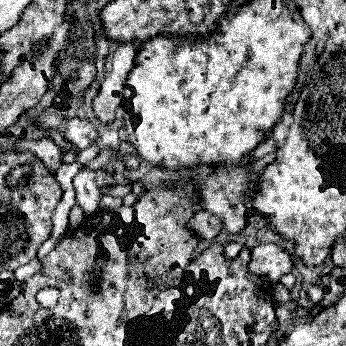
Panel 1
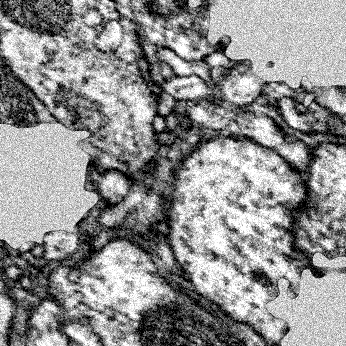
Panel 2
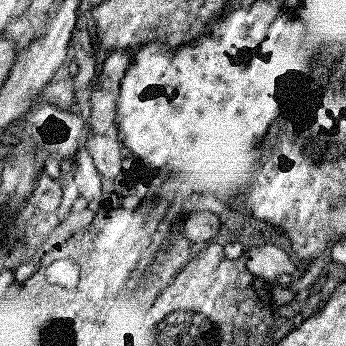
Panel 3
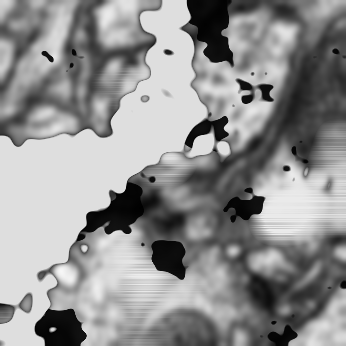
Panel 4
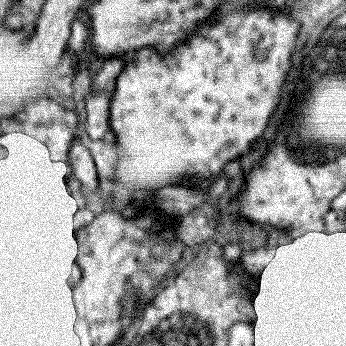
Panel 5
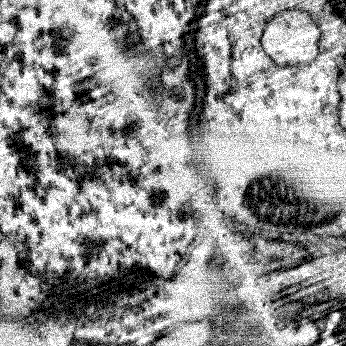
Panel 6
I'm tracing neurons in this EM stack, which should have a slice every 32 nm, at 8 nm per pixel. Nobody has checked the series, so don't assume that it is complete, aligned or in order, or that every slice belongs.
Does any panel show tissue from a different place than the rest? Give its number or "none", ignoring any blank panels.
6

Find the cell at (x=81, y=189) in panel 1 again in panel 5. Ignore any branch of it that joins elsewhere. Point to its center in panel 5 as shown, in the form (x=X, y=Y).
(x=84, y=167)

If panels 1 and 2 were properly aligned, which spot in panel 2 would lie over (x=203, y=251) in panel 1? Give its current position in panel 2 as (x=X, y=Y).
(x=90, y=179)

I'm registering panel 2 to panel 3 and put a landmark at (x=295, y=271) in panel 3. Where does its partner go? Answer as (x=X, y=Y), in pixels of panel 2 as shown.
(x=44, y=261)

